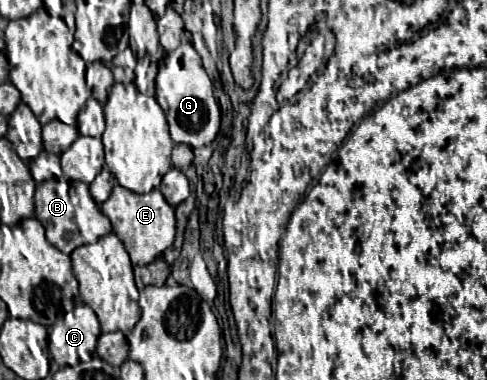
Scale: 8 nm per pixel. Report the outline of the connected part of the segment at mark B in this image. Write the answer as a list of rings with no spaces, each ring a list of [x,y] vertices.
[[[47,180],[47,182],[36,183],[34,205],[34,216],[43,224],[47,232],[47,240],[63,254],[71,254],[75,248],[83,244],[93,244],[101,236],[111,232],[109,218],[101,212],[99,204],[93,202],[89,194],[89,186],[83,182]]]

